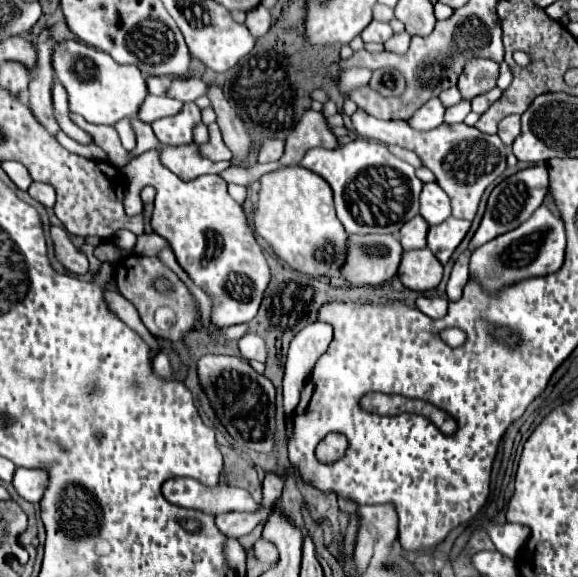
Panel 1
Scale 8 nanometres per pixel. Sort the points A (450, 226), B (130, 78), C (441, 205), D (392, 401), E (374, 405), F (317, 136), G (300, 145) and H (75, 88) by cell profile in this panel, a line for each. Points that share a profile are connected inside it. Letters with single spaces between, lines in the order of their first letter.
A
B H
C
D E
F G

